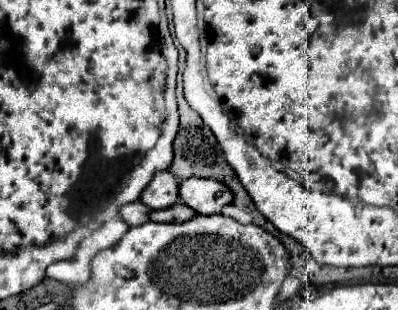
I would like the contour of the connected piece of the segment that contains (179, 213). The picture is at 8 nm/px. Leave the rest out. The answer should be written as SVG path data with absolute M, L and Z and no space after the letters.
M177 202L171 208L165 210L153 210L151 212L151 220L153 222L187 222L193 216L197 216L197 212L193 212L193 208Z

